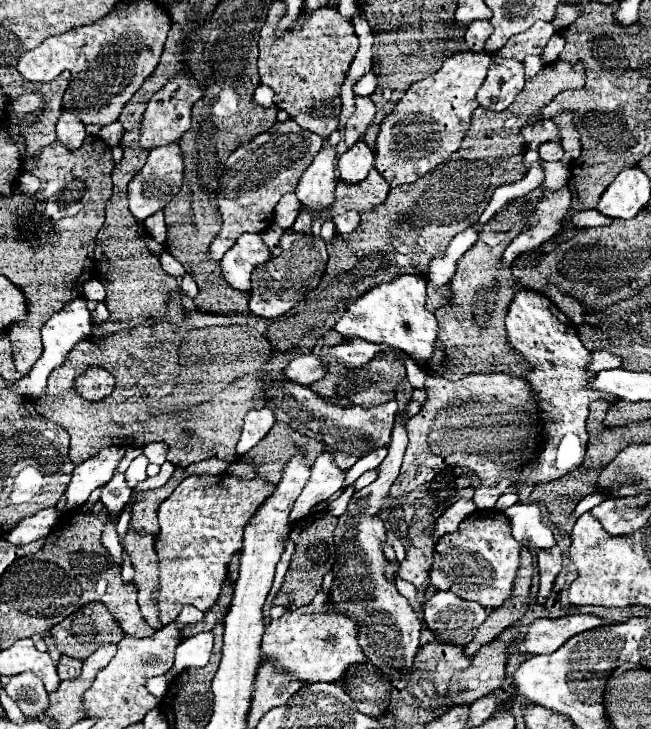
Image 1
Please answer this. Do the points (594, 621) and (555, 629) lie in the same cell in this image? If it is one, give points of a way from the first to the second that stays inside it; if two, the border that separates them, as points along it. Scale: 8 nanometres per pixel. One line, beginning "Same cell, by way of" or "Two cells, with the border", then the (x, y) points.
Same cell, by way of (575, 624)

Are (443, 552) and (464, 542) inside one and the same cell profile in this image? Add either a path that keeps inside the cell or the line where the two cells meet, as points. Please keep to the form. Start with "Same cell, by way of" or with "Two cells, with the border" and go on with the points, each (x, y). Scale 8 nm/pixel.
Same cell, by way of (455, 552)

